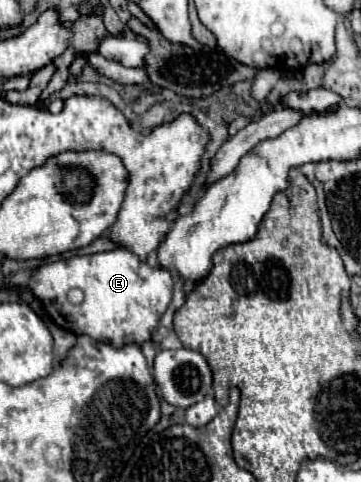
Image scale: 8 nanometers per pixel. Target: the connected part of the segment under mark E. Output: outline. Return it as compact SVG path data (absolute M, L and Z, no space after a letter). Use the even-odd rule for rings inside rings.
M113 249L43 265L31 277L29 289L39 299L45 313L59 327L75 335L87 335L95 341L113 341L113 345L121 345L121 341L137 341L137 345L143 345L153 339L159 319L171 303L173 275L139 261L127 249ZM71 289L83 291L85 299L81 305L69 303L67 293Z

